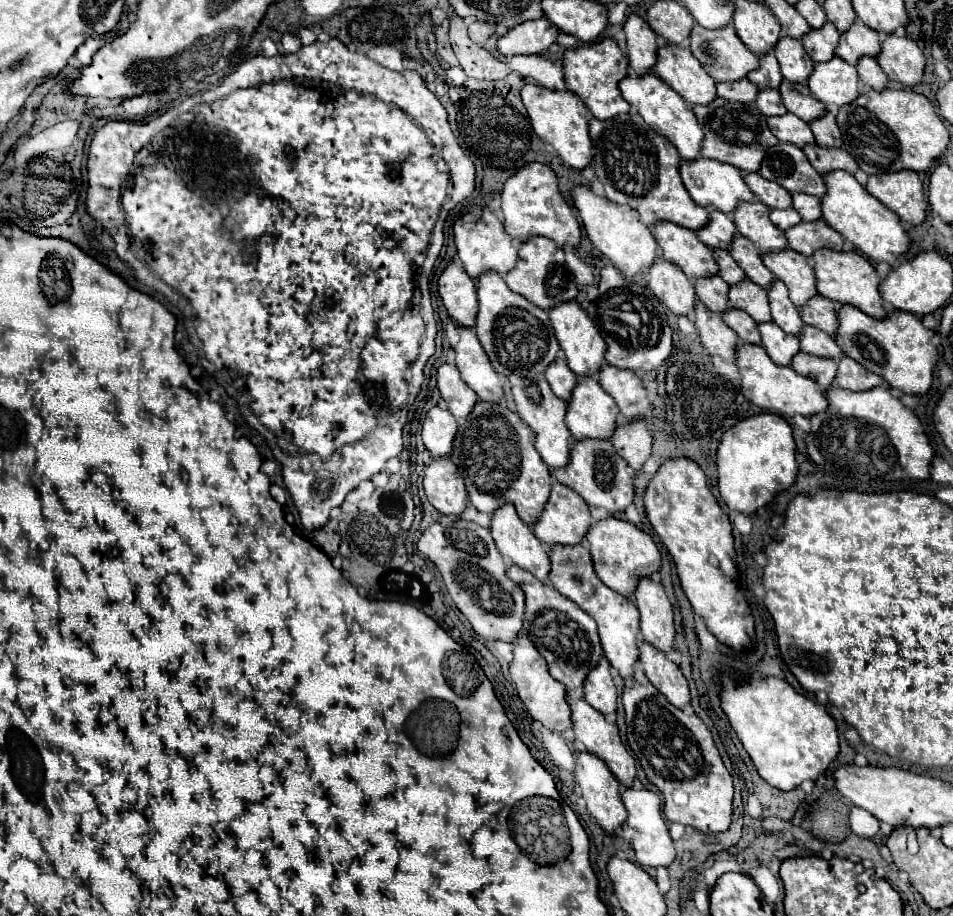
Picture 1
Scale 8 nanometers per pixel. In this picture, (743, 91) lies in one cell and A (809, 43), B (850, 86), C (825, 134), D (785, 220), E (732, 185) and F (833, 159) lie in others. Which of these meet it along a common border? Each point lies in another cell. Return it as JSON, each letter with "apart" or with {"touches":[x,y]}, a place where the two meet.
{"A":"apart","B":"apart","C":"apart","D":"apart","E":"apart","F":"apart"}

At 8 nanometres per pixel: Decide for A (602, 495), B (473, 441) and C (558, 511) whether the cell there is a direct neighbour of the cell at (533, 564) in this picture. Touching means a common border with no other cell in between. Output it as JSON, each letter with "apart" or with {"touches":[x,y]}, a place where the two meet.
{"A":"apart","B":{"touches":[515,510]},"C":{"touches":[537,537]}}

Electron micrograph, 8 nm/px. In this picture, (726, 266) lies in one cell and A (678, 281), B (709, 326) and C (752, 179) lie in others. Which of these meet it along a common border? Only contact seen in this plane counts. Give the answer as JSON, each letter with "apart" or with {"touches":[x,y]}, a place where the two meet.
{"A":"apart","B":"apart","C":"apart"}

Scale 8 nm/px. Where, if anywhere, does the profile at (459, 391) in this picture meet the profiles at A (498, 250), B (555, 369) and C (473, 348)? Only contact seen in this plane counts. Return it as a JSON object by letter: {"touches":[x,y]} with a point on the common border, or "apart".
{"A":"apart","B":"apart","C":{"touches":[466,381]}}

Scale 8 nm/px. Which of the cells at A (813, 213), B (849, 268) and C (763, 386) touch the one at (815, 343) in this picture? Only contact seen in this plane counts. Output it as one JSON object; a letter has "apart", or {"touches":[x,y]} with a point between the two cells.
{"A":"apart","B":"apart","C":"apart"}

